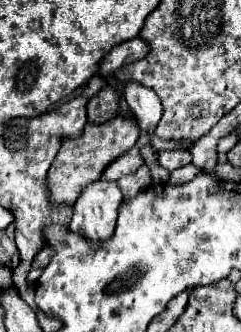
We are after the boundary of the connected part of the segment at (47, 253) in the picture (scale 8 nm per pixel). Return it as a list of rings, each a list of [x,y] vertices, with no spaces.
[[[43,247],[37,255],[35,255],[35,259],[33,259],[33,269],[37,269],[37,267],[47,267],[49,265],[49,259],[53,257],[53,249],[51,247]]]

